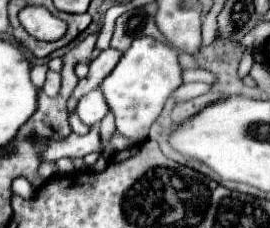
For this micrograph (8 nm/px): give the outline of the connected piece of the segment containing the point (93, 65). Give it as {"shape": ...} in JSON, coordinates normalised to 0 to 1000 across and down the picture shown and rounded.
{"shape":[[[393,215],[348,268],[333,268],[333,320],[326,320],[326,338],[311,338],[311,346],[289,355],[267,425],[252,434],[252,487],[259,496],[281,478],[281,461],[289,461],[289,443],[296,443],[304,417],[319,417],[341,390],[356,390],[393,346],[393,329],[415,320],[415,303],[430,294],[444,241],[452,232],[437,232],[430,215]]]}

